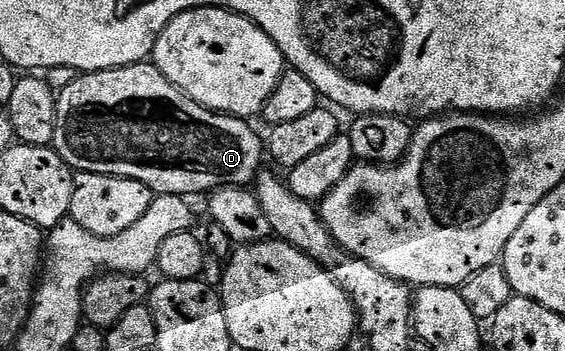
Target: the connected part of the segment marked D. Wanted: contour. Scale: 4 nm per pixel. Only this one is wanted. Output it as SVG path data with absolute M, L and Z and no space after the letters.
M152 63L124 65L118 69L80 74L71 87L57 93L57 122L52 148L76 172L135 179L154 194L170 193L188 198L189 193L209 195L225 185L245 187L256 182L263 169L265 145L262 134L260 137L249 125L252 124L248 120L204 109L179 87L172 85Z

